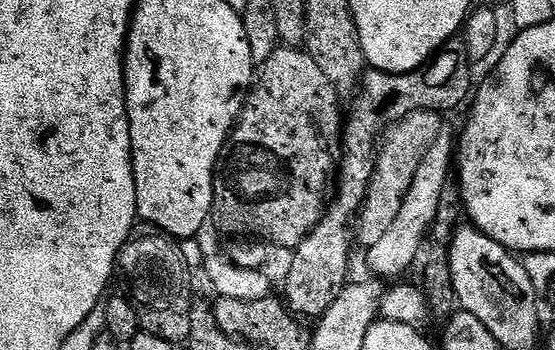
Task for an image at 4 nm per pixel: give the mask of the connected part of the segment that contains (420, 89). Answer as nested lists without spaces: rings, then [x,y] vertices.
[[[464,47],[453,48],[442,48],[424,66],[420,75],[416,72],[384,73],[382,69],[366,68],[365,75],[361,78],[361,88],[352,98],[351,104],[353,106],[350,109],[348,106],[347,116],[343,121],[341,160],[335,174],[335,188],[328,198],[325,212],[321,214],[319,223],[310,231],[309,236],[303,239],[303,243],[299,243],[297,248],[292,250],[293,262],[290,263],[289,270],[285,273],[285,294],[283,294],[283,297],[289,306],[289,312],[293,314],[294,318],[321,318],[329,310],[331,303],[335,303],[335,299],[339,299],[339,295],[345,290],[345,286],[350,284],[349,264],[353,261],[353,245],[355,246],[357,241],[357,222],[361,219],[361,209],[365,206],[365,200],[369,194],[371,179],[375,175],[375,167],[377,166],[379,146],[382,144],[385,134],[394,125],[399,124],[403,119],[407,119],[407,115],[411,115],[415,111],[431,111],[432,113],[448,115],[452,109],[459,108],[465,100],[465,104],[470,100],[475,89],[475,80],[473,81],[474,66],[471,64]]]

